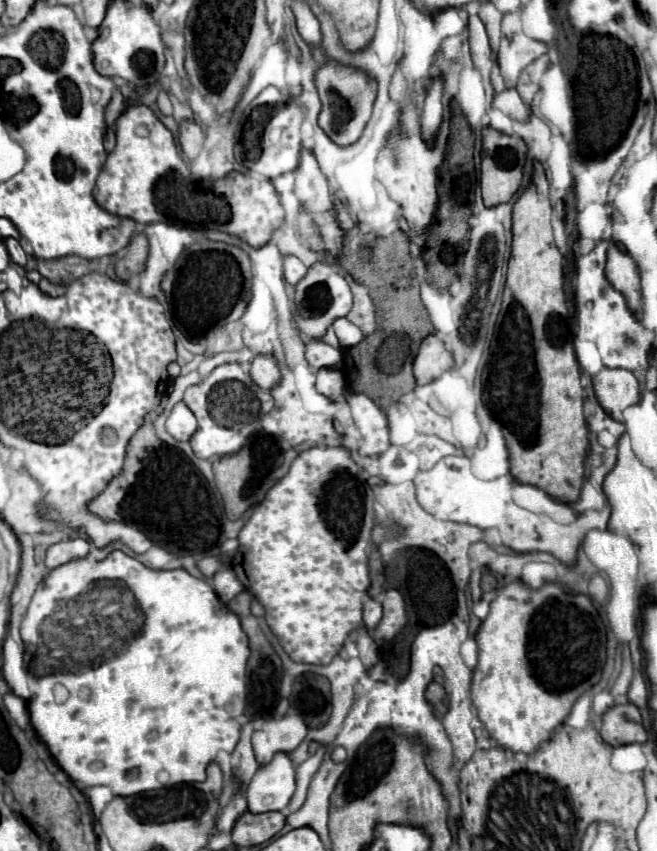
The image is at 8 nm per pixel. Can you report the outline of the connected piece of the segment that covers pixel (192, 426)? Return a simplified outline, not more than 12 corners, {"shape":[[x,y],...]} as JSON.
{"shape":[[178,402],[166,420],[166,430],[188,442],[196,418],[184,402]]}

